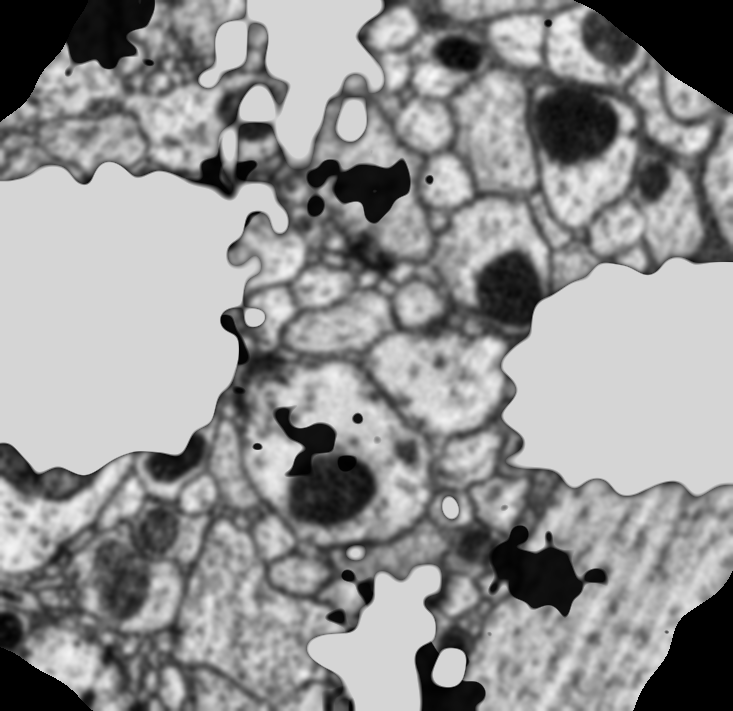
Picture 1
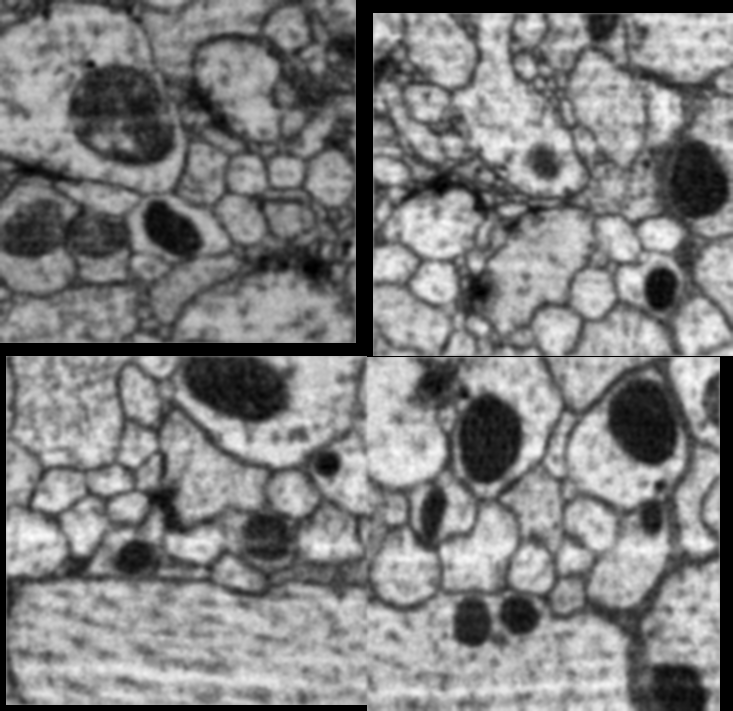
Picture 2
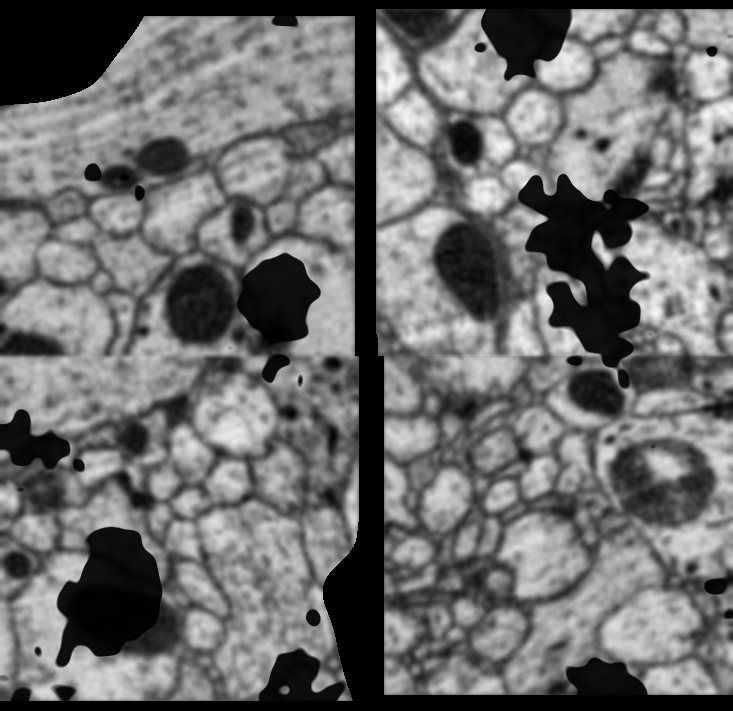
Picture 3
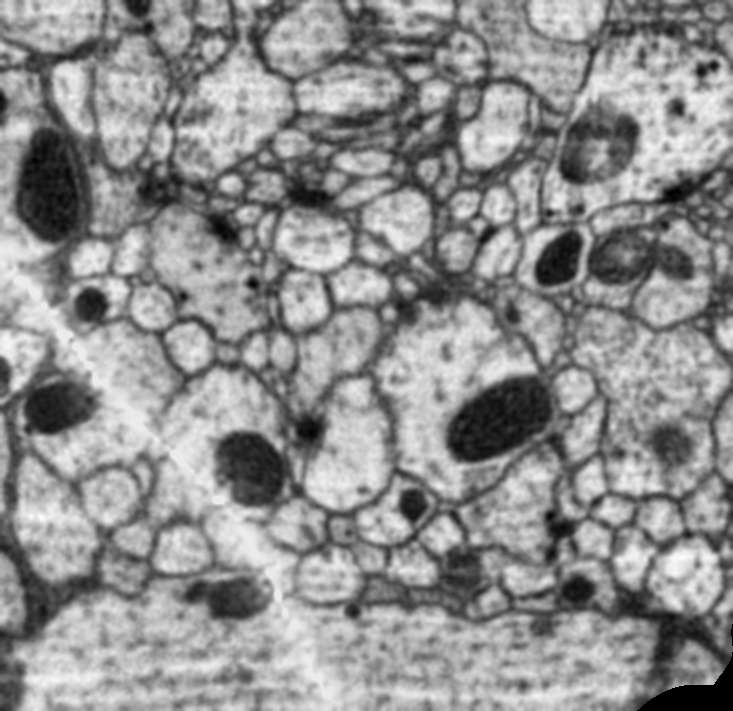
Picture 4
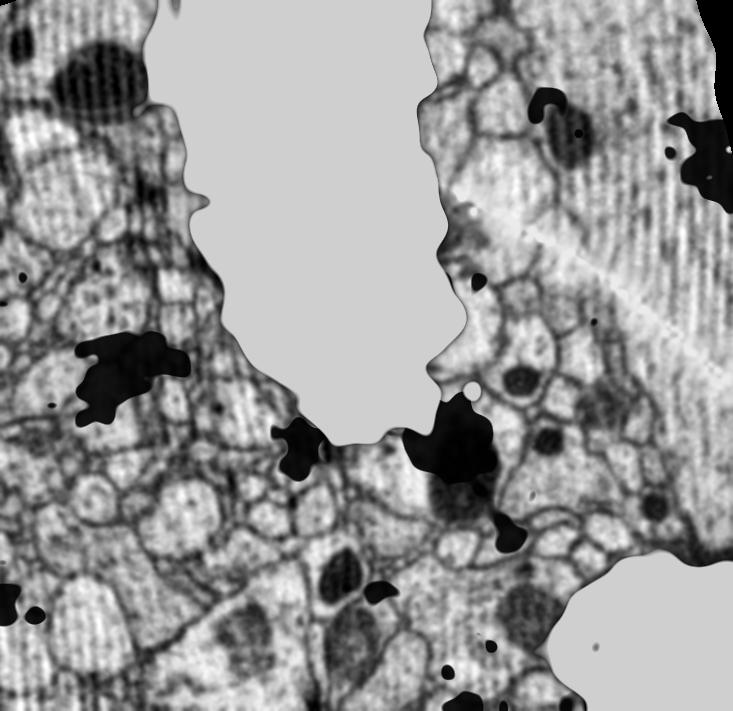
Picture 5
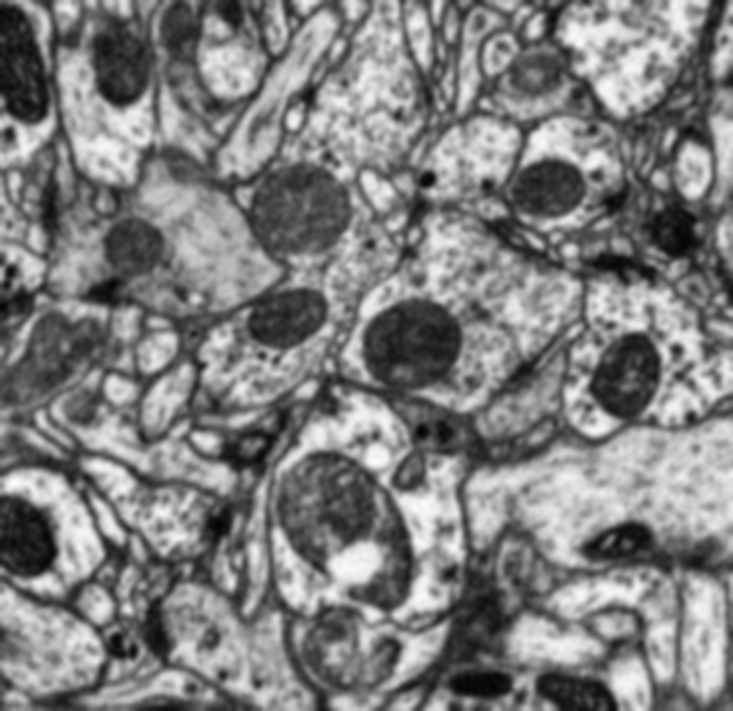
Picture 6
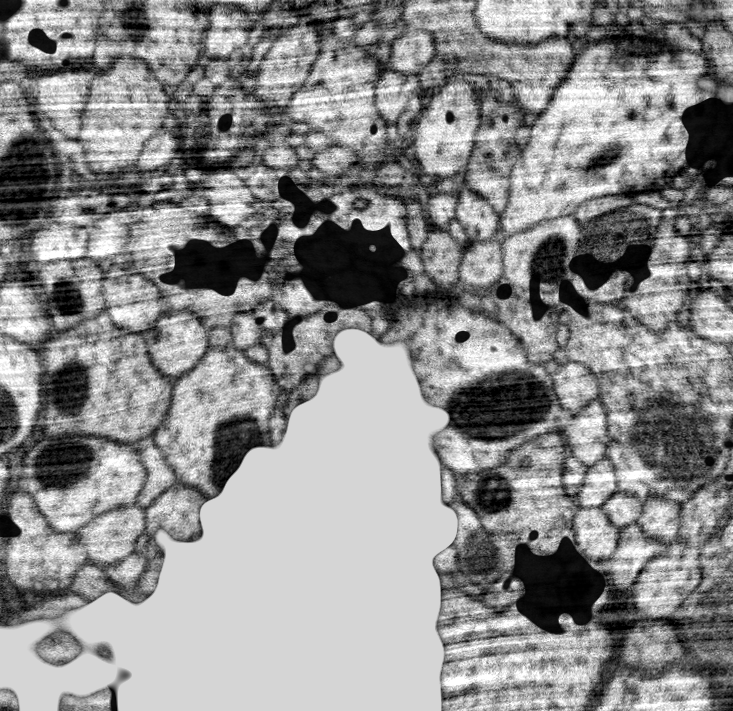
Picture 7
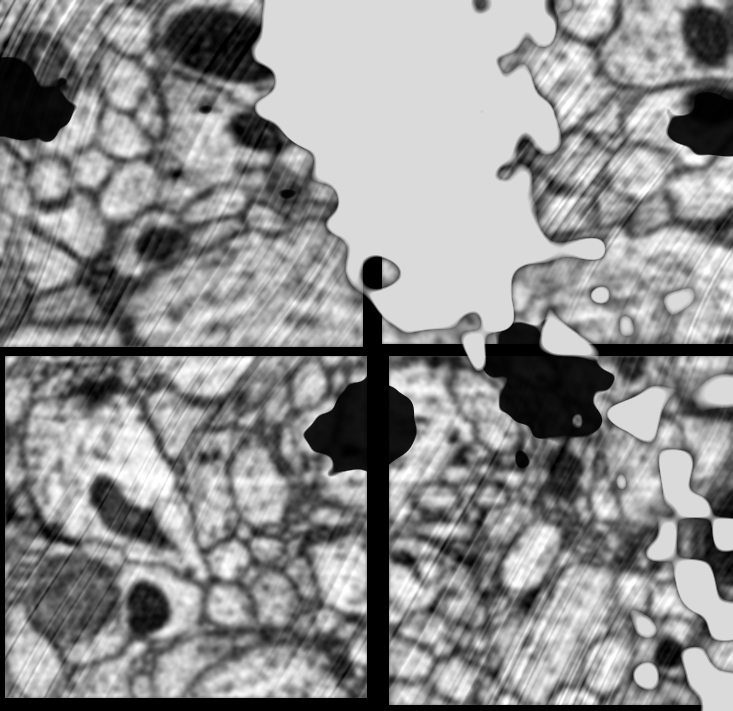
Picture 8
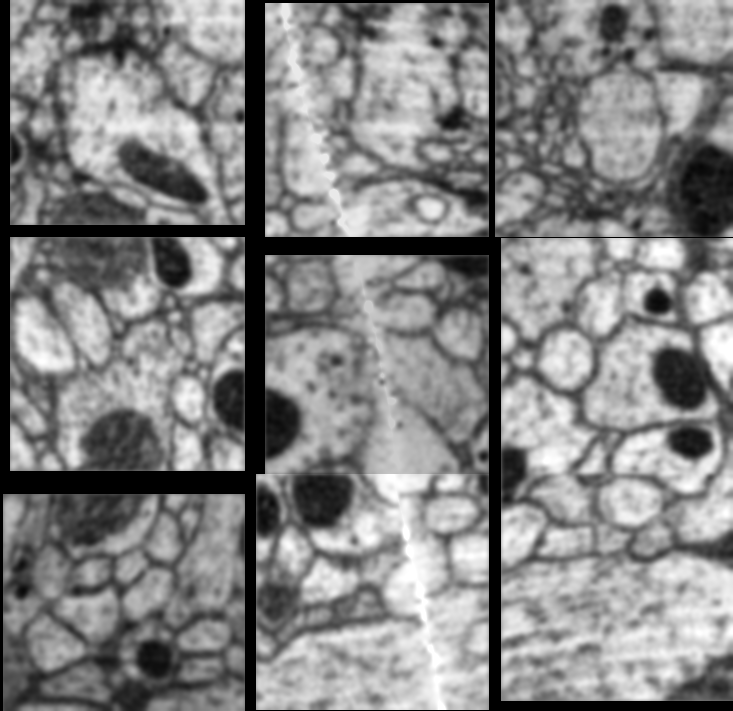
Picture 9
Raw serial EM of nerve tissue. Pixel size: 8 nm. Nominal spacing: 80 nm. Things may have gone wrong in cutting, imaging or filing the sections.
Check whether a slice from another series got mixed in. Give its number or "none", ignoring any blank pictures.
6

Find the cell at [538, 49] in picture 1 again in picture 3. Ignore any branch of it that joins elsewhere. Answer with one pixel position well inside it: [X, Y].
[415, 118]

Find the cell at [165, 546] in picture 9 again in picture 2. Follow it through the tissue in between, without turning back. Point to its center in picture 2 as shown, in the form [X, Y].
[138, 444]

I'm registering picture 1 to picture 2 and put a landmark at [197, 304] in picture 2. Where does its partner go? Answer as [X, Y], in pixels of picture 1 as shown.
[256, 467]

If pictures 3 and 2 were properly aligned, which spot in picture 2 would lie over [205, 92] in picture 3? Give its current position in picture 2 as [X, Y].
[428, 675]

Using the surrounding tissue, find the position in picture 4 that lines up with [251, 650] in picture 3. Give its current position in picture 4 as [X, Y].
[615, 352]

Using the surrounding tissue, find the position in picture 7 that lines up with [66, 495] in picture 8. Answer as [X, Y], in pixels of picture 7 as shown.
[652, 155]

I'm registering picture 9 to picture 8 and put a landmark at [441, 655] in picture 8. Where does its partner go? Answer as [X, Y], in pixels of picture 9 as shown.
[444, 295]

